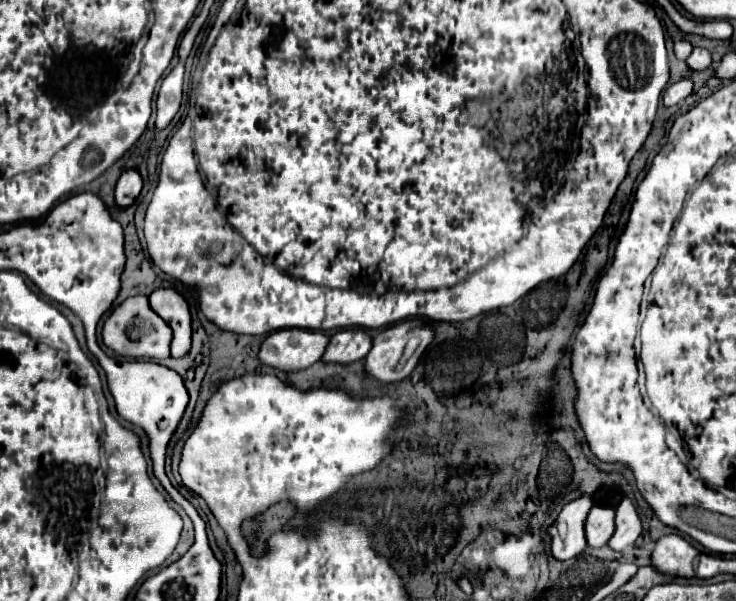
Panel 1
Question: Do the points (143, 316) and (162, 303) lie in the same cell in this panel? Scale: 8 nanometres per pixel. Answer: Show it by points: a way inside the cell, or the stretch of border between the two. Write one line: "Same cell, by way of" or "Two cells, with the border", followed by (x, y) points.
Two cells, with the border (148, 296), (150, 307), (172, 329), (171, 356)

